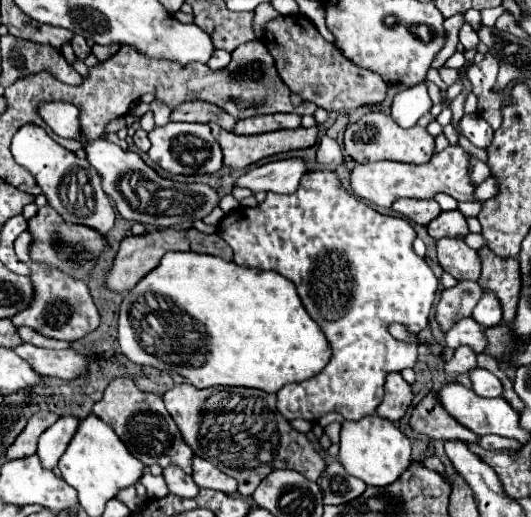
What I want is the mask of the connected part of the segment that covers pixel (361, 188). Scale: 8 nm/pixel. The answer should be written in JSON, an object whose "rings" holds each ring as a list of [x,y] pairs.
{"rings":[[[448,145],[444,151],[436,153],[430,163],[426,165],[402,165],[394,161],[378,161],[378,163],[366,163],[356,165],[350,173],[352,189],[358,197],[390,209],[392,203],[400,197],[406,199],[432,199],[436,193],[448,193],[458,201],[476,201],[474,189],[476,185],[470,179],[468,173],[470,167],[470,155],[460,145]]]}

